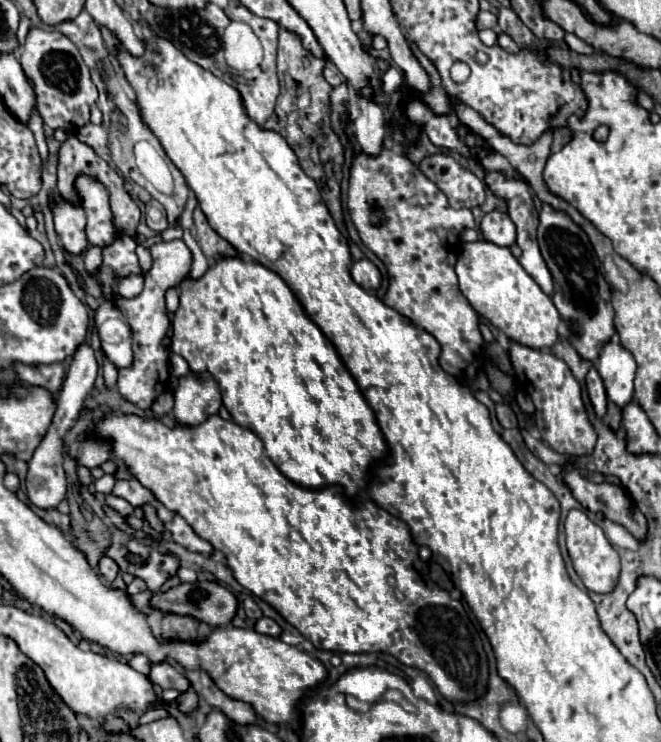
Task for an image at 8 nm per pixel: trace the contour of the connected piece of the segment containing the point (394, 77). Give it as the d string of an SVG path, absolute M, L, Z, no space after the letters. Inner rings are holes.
M390 66L390 70L382 76L382 88L384 88L384 92L386 92L386 94L392 94L394 90L400 88L400 84L402 84L402 74L400 74L400 70L394 68L394 66Z

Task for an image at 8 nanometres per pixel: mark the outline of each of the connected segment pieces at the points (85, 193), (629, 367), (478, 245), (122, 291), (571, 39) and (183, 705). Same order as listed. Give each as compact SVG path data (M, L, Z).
M80 176L76 180L76 190L82 200L82 208L88 216L86 224L86 236L88 236L88 246L96 244L104 248L116 238L116 228L112 222L112 212L108 206L108 194L106 188L92 180L90 176Z
M608 340L596 360L596 370L604 380L608 400L624 408L634 396L634 356L620 342Z
M476 240L464 244L456 262L456 274L462 294L472 308L490 320L492 326L502 330L508 338L530 348L552 348L558 340L558 326L562 322L552 296L546 296L532 276L512 256L510 248L490 244L488 240Z
M128 276L128 278L124 278L122 282L118 282L116 292L118 292L122 298L134 298L134 296L138 296L138 294L142 292L142 284L144 284L142 276Z
M566 33L564 41L569 49L576 53L590 55L594 52L594 48L590 44L587 44L572 33Z
M188 688L186 692L182 692L178 698L176 698L176 704L180 708L180 712L184 714L192 714L196 708L198 708L198 694L194 688Z

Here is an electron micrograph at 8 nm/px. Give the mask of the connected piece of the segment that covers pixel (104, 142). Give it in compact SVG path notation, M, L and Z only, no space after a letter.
M84 124L78 132L76 132L76 138L84 144L88 144L90 148L94 150L104 150L108 146L108 132L104 130L104 126L100 124Z

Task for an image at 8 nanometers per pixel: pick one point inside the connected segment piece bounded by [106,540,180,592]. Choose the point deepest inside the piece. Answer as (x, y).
(144, 561)

